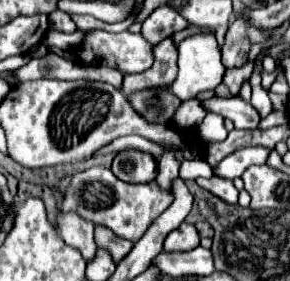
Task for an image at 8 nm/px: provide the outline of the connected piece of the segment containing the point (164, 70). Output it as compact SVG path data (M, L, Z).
M169 39L153 47L153 65L143 73L123 75L123 93L133 95L143 89L169 89L177 77L177 49Z

